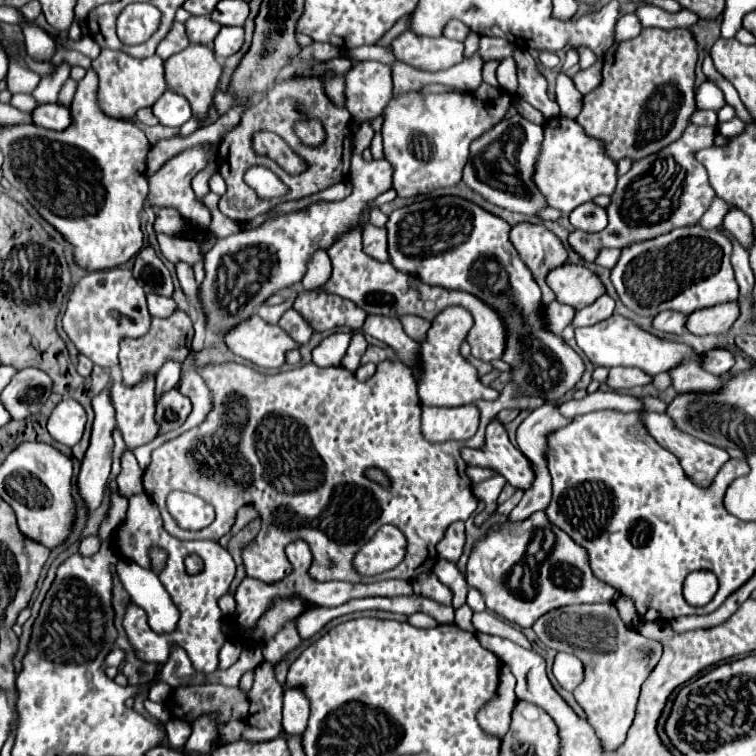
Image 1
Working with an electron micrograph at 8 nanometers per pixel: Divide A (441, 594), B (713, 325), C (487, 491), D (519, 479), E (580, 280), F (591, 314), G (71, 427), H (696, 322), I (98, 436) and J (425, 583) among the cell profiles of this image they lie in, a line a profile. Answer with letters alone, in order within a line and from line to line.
A J
B H
C
D
E
F
G
I

